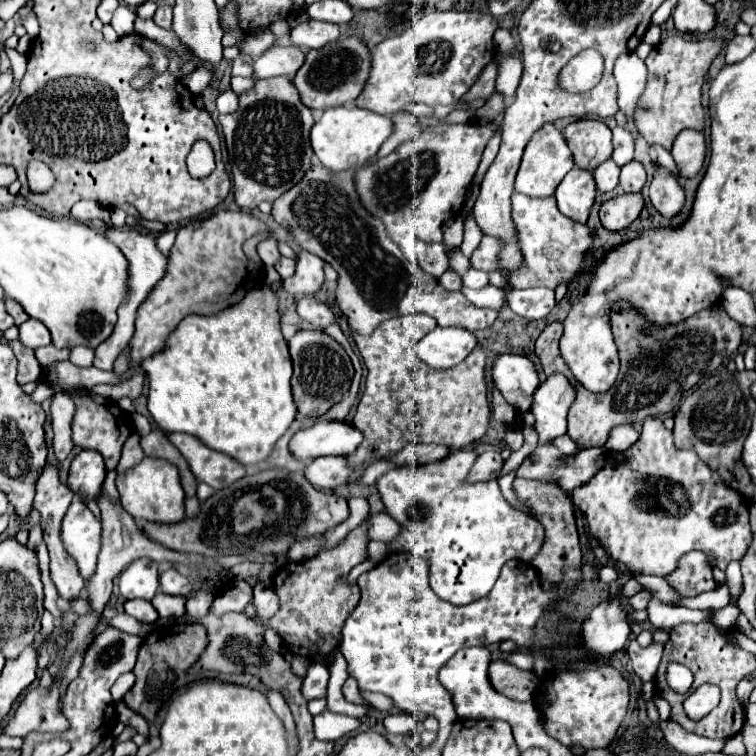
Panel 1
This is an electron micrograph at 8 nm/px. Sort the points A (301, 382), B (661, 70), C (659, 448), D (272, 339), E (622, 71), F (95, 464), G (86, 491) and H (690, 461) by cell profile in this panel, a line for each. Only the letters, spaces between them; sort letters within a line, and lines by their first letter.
A
B
C H
D
E
F G

